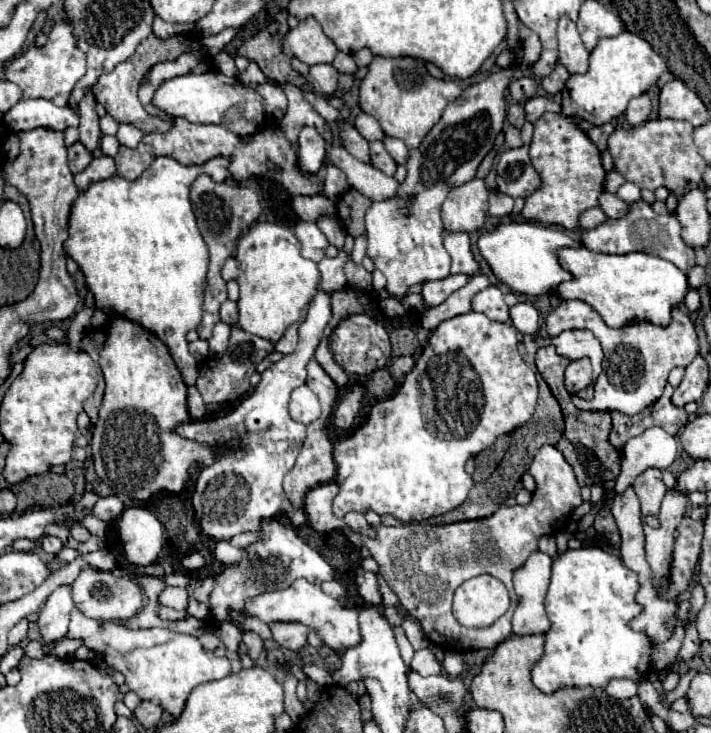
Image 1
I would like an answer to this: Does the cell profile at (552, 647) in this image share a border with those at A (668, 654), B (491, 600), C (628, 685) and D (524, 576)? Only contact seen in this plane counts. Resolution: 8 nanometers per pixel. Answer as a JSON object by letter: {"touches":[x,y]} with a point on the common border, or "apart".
{"A":{"touches":[650,657]},"B":"apart","C":{"touches":[621,677]},"D":{"touches":[545,597]}}

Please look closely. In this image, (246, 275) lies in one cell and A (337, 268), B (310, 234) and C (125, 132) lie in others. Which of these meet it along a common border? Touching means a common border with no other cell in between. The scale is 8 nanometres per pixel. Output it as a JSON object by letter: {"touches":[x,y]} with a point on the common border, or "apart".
{"A":{"touches":[319,275]},"B":{"touches":[300,247]},"C":"apart"}

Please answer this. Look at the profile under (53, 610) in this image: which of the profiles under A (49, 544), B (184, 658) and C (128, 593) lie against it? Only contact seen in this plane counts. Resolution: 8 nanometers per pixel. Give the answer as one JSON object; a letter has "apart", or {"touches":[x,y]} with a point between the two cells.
{"A":"apart","B":{"touches":[69,621]},"C":{"touches":[72,596]}}

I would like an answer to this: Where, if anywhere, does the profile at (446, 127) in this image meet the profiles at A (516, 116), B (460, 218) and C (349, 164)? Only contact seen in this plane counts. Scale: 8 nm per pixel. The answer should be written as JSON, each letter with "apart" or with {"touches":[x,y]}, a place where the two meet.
{"A":{"touches":[506,111]},"B":{"touches":[445,199]},"C":{"touches":[389,197]}}

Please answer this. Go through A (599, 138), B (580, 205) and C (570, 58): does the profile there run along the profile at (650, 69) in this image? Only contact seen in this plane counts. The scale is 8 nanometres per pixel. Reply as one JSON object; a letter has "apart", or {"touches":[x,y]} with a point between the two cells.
{"A":{"touches":[606,122]},"B":{"touches":[567,114]},"C":{"touches":[588,66]}}

